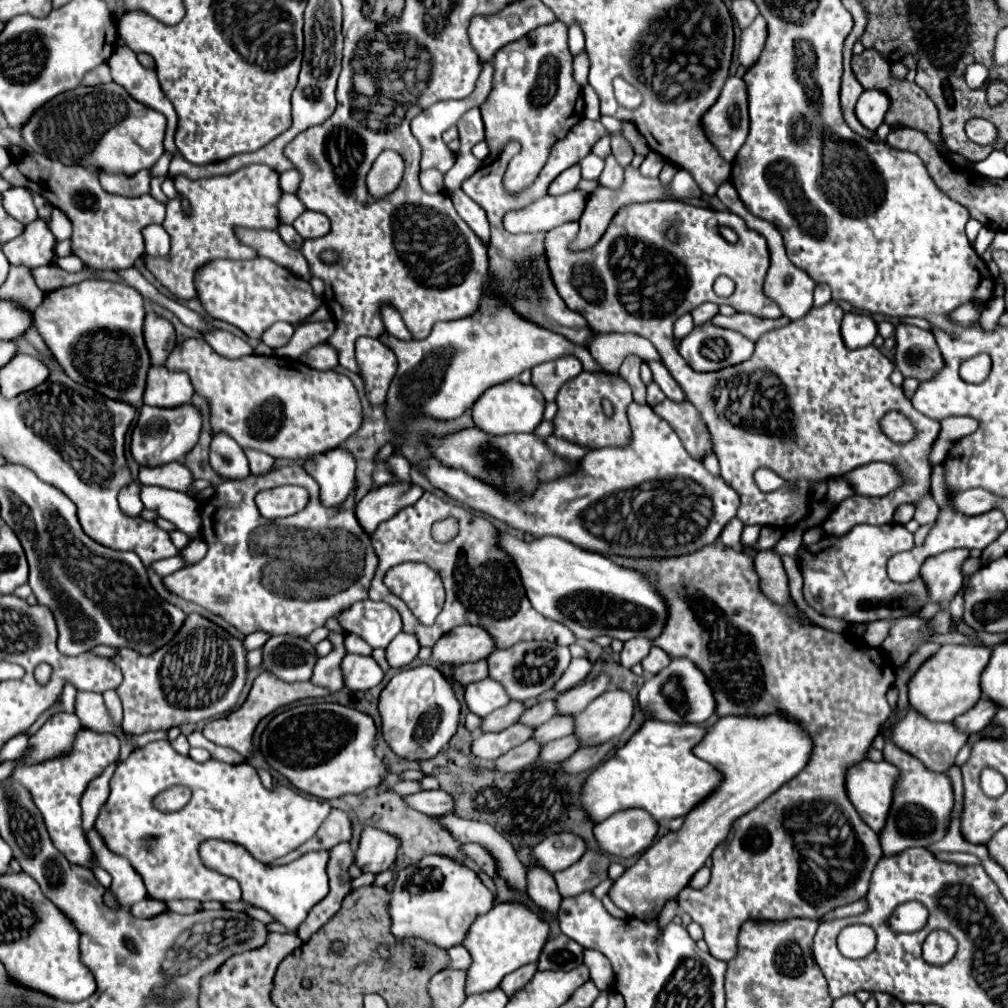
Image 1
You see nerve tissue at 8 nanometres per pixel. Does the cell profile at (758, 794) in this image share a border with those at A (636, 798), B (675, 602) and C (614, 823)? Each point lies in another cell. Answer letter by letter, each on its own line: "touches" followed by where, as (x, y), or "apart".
A: touches (711, 766)
B: touches (784, 782)
C: touches (649, 847)

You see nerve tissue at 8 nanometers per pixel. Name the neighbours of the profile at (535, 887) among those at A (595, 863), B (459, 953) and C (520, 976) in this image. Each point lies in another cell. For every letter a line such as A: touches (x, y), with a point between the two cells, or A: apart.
A: touches (556, 886)
B: apart
C: apart

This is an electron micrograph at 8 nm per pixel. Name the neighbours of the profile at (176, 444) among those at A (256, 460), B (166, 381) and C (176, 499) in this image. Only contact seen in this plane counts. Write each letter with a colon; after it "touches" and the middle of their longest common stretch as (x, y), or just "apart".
A: apart
B: touches (165, 407)
C: apart

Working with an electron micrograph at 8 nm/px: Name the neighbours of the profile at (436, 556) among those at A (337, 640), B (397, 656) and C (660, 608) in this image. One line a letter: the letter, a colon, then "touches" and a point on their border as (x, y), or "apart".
A: apart
B: touches (414, 635)
C: touches (526, 592)

